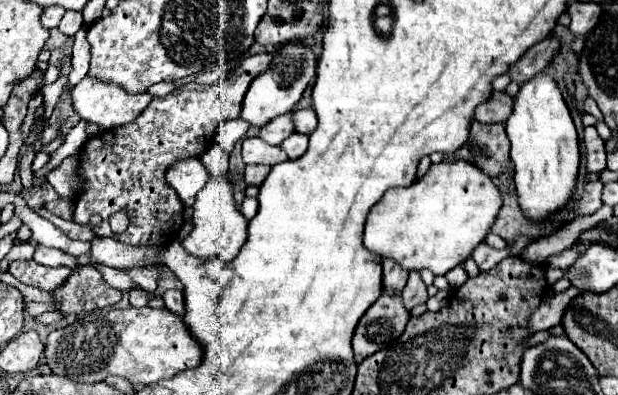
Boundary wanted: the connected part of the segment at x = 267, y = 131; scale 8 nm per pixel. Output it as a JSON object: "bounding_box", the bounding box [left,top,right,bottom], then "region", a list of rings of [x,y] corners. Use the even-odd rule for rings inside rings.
{"bounding_box":[258,115,294,145],"region":[[[282,115],[282,117],[272,119],[264,127],[260,127],[258,137],[270,145],[280,145],[292,133],[294,133],[294,125],[292,125],[290,115]]]}

